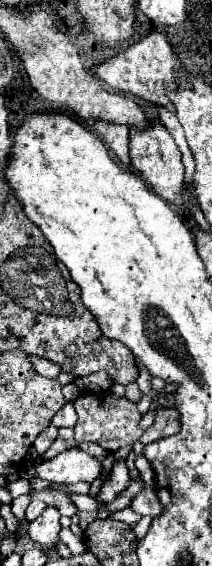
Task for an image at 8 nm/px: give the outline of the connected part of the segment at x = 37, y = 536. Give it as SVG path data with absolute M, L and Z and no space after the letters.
M46 507L42 515L28 523L28 535L42 549L52 549L60 533L60 513L56 507Z

